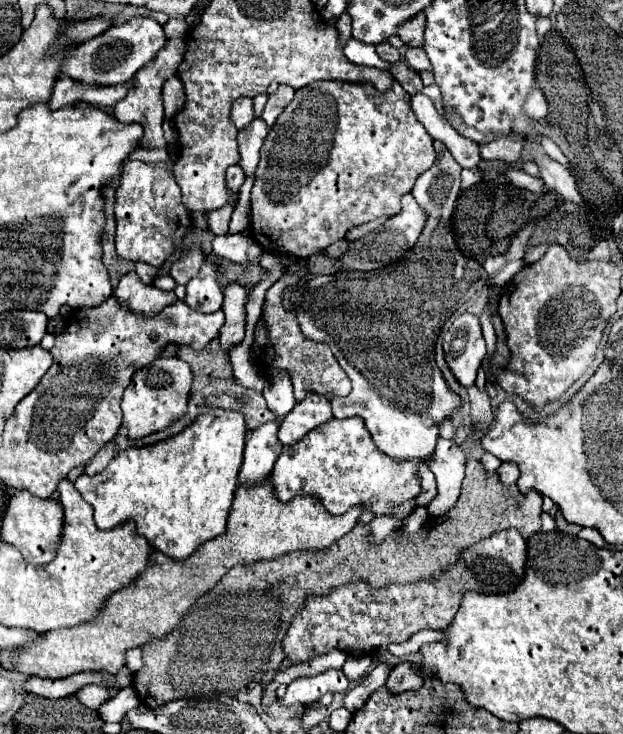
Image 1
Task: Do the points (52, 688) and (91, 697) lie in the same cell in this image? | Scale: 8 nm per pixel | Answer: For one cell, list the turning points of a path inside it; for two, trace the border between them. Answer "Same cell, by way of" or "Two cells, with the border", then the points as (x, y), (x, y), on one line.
Two cells, with the border (76, 695), (78, 693), (78, 690), (81, 690), (84, 686), (87, 686), (88, 684), (95, 684), (101, 686), (102, 688), (109, 689)

